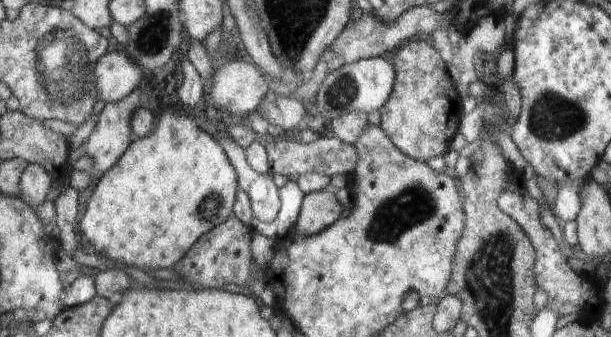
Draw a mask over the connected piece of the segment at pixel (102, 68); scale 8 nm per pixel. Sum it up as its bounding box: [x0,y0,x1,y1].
[96,53,146,103]

